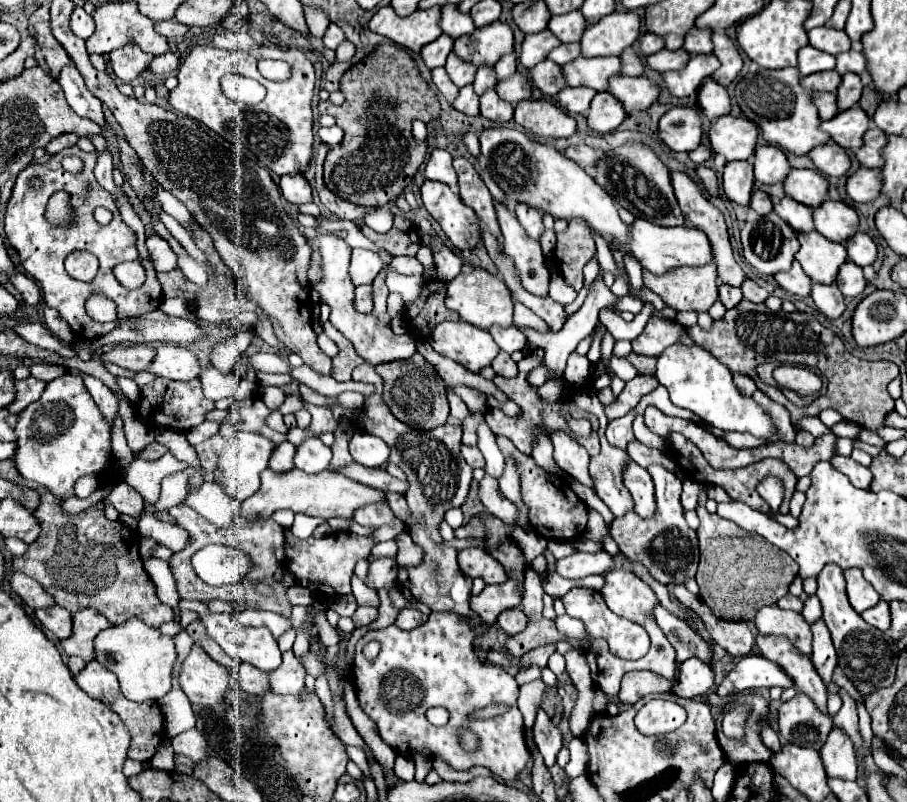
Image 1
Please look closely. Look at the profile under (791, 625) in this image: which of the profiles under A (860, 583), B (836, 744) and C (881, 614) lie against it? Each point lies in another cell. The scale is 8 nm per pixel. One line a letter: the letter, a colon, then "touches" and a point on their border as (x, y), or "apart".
A: apart
B: apart
C: apart

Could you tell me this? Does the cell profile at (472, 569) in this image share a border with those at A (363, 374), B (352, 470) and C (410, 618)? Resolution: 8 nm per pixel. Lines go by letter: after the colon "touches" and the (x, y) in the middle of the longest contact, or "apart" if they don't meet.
A: touches (461, 569)
B: apart
C: apart

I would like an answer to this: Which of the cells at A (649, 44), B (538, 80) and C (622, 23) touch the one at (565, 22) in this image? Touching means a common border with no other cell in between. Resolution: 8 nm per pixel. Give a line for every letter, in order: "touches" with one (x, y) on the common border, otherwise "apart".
A: apart
B: apart
C: touches (582, 33)

